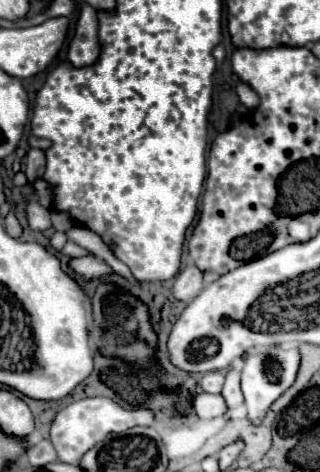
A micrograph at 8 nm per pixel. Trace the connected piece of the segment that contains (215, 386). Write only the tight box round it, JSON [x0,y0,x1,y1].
[199,371,225,393]

